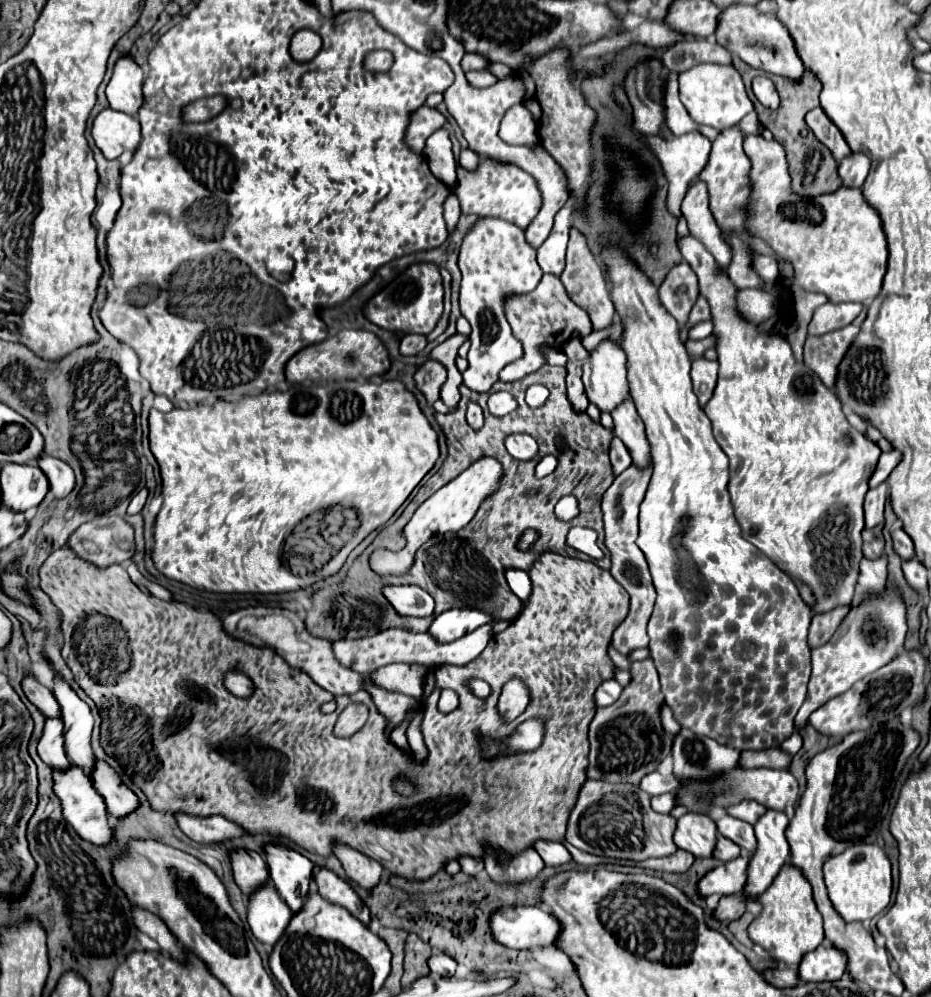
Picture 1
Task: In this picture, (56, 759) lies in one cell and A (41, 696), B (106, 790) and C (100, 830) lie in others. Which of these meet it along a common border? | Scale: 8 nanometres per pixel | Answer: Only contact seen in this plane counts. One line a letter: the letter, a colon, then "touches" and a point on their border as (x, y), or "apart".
A: touches (52, 716)
B: apart
C: touches (61, 768)

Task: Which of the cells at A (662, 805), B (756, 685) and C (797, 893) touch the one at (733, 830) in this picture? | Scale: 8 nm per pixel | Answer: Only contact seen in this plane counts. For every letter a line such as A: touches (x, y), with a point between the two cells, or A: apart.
A: apart
B: apart
C: apart

